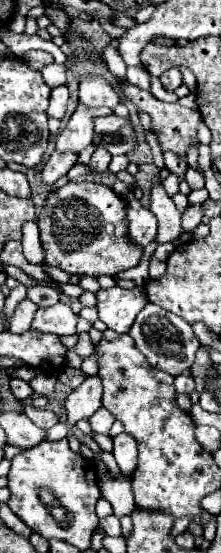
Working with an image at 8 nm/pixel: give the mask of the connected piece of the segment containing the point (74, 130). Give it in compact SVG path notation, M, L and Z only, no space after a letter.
M77 104L71 120L67 122L65 130L57 136L57 150L75 150L81 152L89 144L93 144L93 120L97 116L109 116L113 114L109 108L89 108L83 104Z

